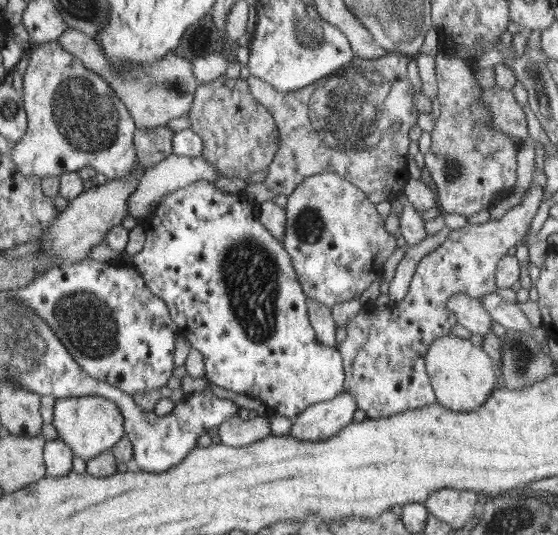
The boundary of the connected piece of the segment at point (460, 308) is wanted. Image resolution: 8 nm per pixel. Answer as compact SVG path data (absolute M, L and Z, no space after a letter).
M454 293L448 301L448 308L454 311L457 323L475 335L487 335L492 331L494 313L487 311L478 299L473 299L464 293Z

